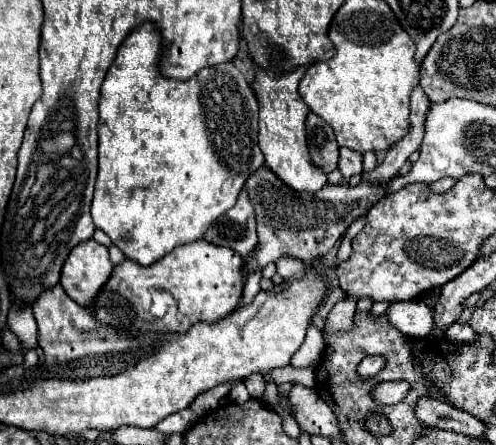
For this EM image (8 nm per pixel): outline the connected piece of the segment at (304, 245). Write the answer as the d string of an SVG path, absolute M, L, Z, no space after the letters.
M269 167L257 169L245 183L245 191L255 209L257 219L257 235L259 243L251 251L249 259L245 261L243 275L263 271L267 263L275 263L281 257L295 257L303 263L317 263L343 233L349 225L371 205L375 205L383 195L383 187L367 189L367 185L359 183L357 187L345 185L325 185L315 193L295 191L287 183L283 183Z

